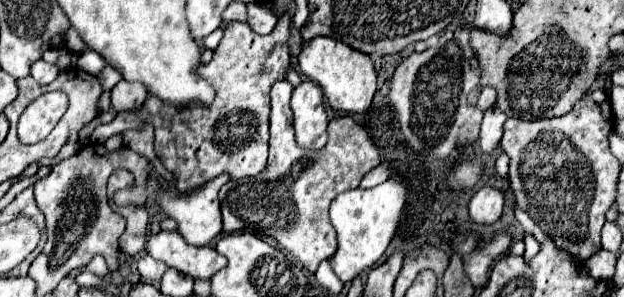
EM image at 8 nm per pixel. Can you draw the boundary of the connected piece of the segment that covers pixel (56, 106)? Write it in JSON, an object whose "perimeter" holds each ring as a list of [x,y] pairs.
{"perimeter":[[[62,91],[44,93],[34,99],[18,121],[18,138],[21,143],[32,145],[48,137],[54,125],[68,109],[68,97]]]}

